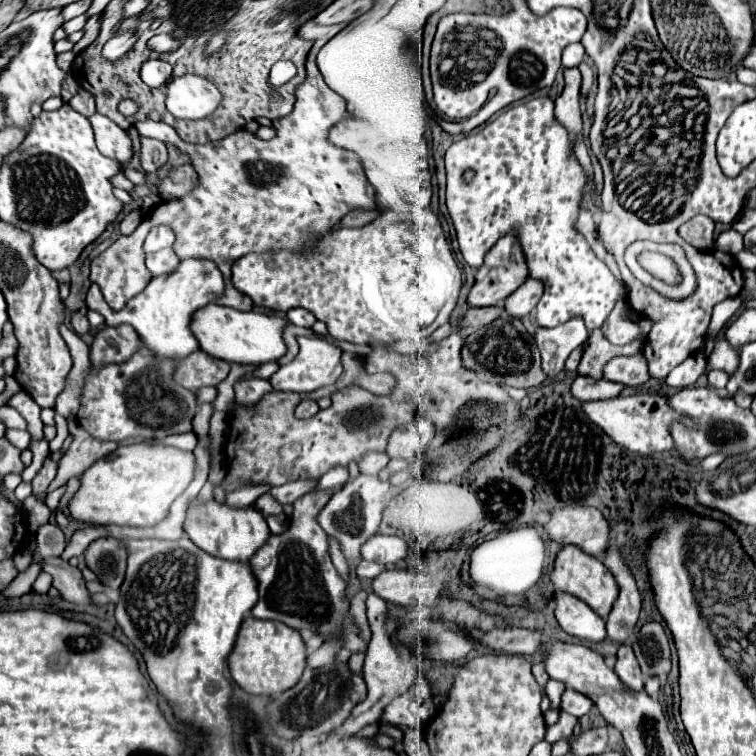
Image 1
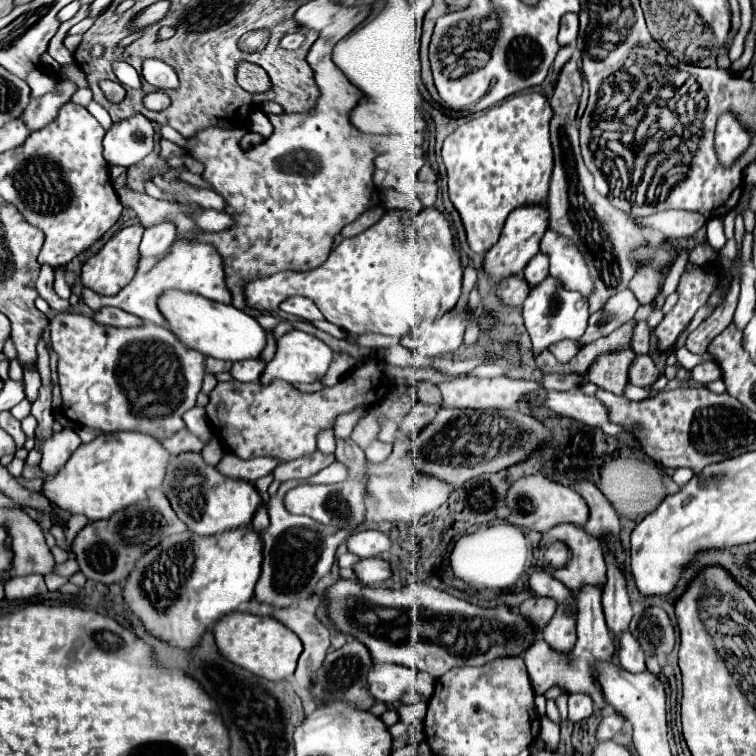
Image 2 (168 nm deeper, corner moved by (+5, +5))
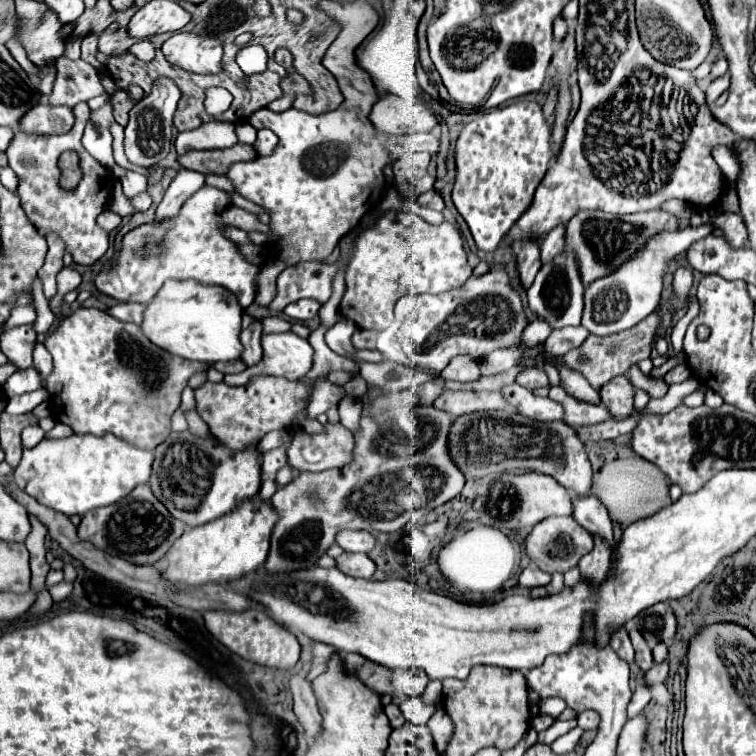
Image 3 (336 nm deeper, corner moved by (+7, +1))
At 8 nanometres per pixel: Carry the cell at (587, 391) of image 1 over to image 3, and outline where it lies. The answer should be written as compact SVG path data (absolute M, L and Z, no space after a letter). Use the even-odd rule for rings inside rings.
M532 367L532 369L524 369L524 371L516 377L516 383L532 391L532 389L536 389L536 387L548 387L548 377L546 377L544 369Z

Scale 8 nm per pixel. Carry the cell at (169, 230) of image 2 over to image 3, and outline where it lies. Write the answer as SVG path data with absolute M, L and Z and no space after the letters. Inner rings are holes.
M180 169L178 175L174 177L174 181L170 183L170 187L164 193L162 203L158 205L156 211L156 219L166 219L166 217L176 217L178 209L182 207L182 203L194 195L200 187L204 187L204 175L192 169Z

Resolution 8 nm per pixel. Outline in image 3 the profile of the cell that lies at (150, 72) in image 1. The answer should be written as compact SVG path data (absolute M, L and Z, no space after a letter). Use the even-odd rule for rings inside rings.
M158 81L152 93L132 107L130 123L126 125L126 137L124 137L126 157L132 165L152 167L168 155L172 143L172 117L176 113L178 101L180 101L180 91L174 85L174 81Z

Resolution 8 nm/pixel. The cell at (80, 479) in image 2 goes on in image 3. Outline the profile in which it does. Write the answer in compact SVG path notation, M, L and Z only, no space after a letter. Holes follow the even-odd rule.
M72 433L70 437L62 437L62 439L42 439L36 447L24 449L22 461L14 471L14 483L16 483L16 487L20 487L20 491L34 497L38 503L42 503L50 509L56 509L68 517L70 515L82 517L84 513L88 513L96 507L106 507L106 505L120 501L136 485L146 483L152 473L152 461L154 461L152 451L132 447L126 441L122 441L110 433L104 433L100 437L96 437L92 433L84 433L84 435Z

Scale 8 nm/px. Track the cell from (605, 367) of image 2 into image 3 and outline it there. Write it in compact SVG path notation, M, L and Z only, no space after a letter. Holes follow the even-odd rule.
M624 375L614 377L614 381L608 381L608 385L600 389L600 397L602 397L602 405L610 411L614 419L622 421L630 417L634 403L634 387Z

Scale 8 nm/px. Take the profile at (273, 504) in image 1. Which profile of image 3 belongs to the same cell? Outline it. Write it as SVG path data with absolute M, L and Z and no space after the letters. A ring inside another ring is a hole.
M278 447L278 449L270 449L262 455L262 477L268 479L268 477L274 477L276 471L280 467L284 467L288 463L288 457L286 457L286 447Z

